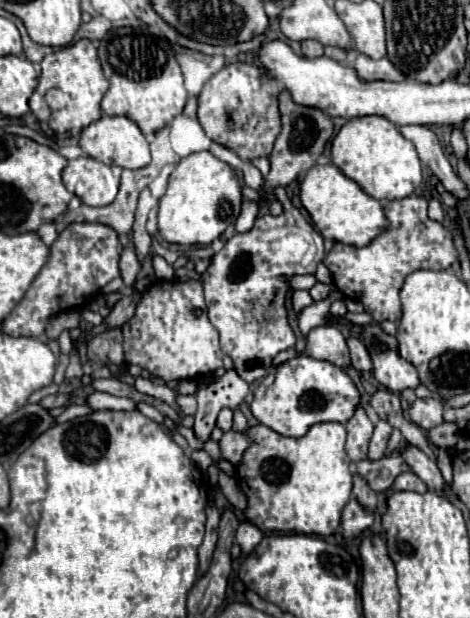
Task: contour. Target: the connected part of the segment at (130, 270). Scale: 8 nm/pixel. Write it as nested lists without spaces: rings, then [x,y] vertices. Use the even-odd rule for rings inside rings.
[[[130,237],[128,245],[124,247],[124,251],[120,255],[120,277],[124,279],[126,287],[134,287],[138,271],[140,271],[140,263],[136,259],[136,253],[134,253],[134,247],[132,247],[132,237]]]

